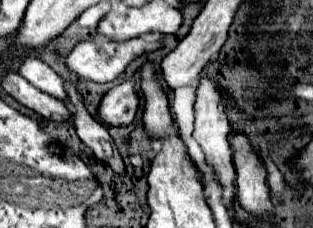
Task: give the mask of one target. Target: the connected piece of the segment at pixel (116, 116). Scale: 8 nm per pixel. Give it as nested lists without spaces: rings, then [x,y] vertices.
[[[124,81],[122,85],[116,85],[102,97],[98,105],[98,119],[114,127],[130,125],[136,117],[136,109],[138,109],[138,87],[134,81]]]

